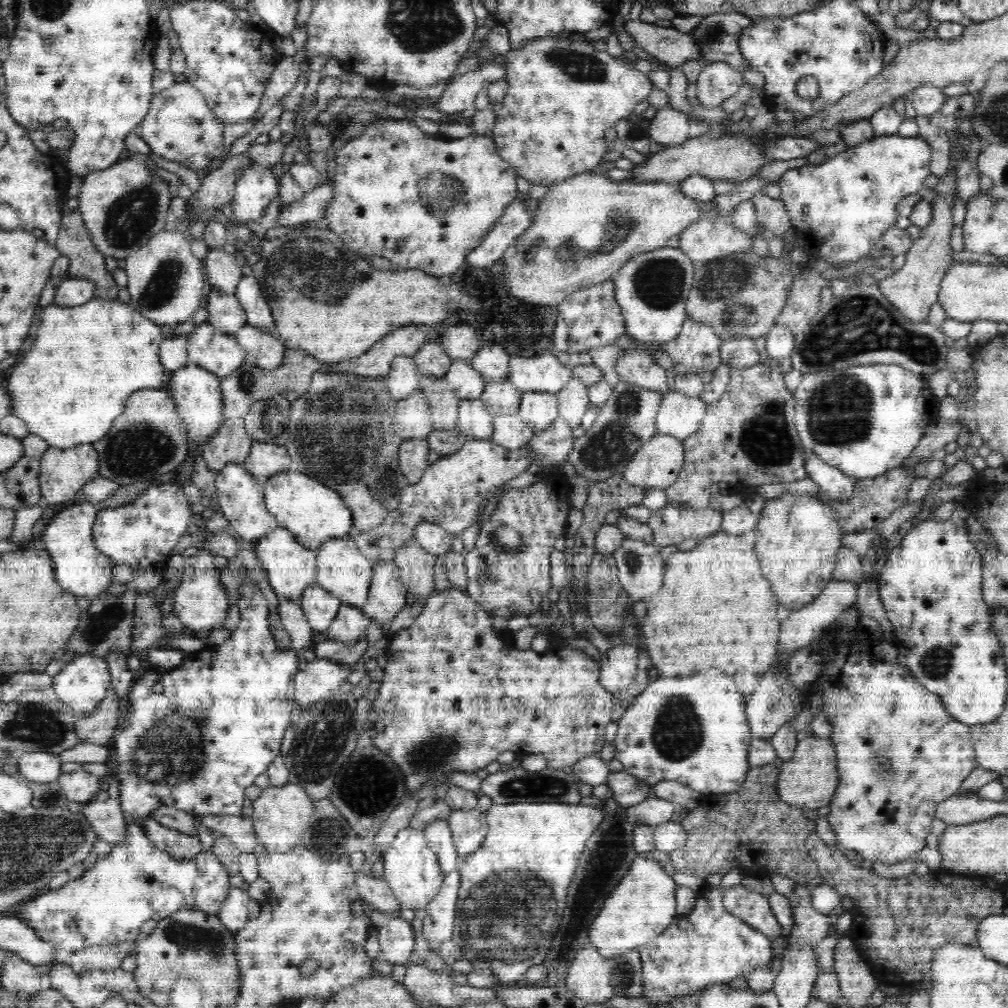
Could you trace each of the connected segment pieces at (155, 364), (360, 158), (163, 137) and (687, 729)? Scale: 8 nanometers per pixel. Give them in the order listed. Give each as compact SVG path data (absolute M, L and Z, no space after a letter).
M94 297L84 304L73 307L54 304L48 305L41 314L41 322L37 328L37 335L33 340L33 345L30 350L24 353L17 364L7 372L5 383L11 395L11 412L28 425L28 431L30 431L30 433L42 437L50 447L69 449L74 445L84 443L94 444L104 438L105 435L109 434L108 430L112 428L113 421L122 413L124 400L126 400L134 390L138 390L138 388L140 388L140 390L164 388L164 380L166 380L168 372L162 367L159 356L159 348L162 341L162 331L160 331L159 325L142 316L140 311L137 311L129 302L120 302L117 298L114 300L104 300Z
M374 117L361 135L346 141L342 148L336 151L336 167L333 177L333 197L330 204L327 204L323 217L329 224L332 231L340 240L340 243L347 246L354 252L364 256L383 256L392 262L394 271L406 269L420 269L426 274L447 279L454 274L458 268L464 266L465 258L471 250L474 250L481 241L481 238L496 224L496 221L506 207L514 200L520 198L516 188L517 174L498 154L496 143L492 134L471 134L464 138L449 138L426 134L420 127L414 125L408 119L392 119Z
M178 80L174 86L153 96L149 111L139 124L137 132L156 156L201 173L213 159L223 156L223 126L224 123L216 118L216 113L208 106L200 90L187 80Z
M718 670L680 678L658 676L658 680L652 681L617 720L614 758L622 763L624 771L650 786L661 780L676 780L704 795L734 792L742 786L750 769L748 750L753 736L745 711L748 697L749 694L736 686L736 679Z

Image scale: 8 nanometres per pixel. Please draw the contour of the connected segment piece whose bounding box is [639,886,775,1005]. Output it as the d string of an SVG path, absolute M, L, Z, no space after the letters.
M704 887L699 892L697 904L684 916L676 916L670 926L659 937L653 938L639 948L643 973L643 998L652 1005L657 1002L668 1004L676 996L690 996L698 990L713 985L729 984L734 978L748 977L758 966L769 966L775 949L770 943L771 937L747 922L733 916L723 906L724 889Z

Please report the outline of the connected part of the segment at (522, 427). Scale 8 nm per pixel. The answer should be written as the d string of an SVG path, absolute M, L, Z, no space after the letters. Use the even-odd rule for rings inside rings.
M518 414L500 415L493 421L493 436L490 440L510 450L516 450L529 444L535 434Z

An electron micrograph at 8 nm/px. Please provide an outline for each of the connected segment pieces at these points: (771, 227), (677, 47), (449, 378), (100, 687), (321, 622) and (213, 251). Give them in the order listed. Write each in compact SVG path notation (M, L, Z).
M763 191L753 193L757 220L765 226L769 236L782 237L792 227L786 205L780 199L772 199Z
M627 19L625 29L634 37L637 51L651 54L665 65L678 67L682 62L696 60L700 56L700 47L694 41L696 37L679 32L674 27L660 28Z
M455 360L445 377L447 387L460 400L481 399L487 384L470 361Z
M91 654L77 655L53 677L53 689L72 711L92 712L111 690L107 662Z
M318 584L304 590L300 603L309 625L320 632L328 630L343 605L340 598Z
M209 248L205 258L208 274L208 287L218 287L226 294L234 295L245 267L238 264L234 254L221 248Z

